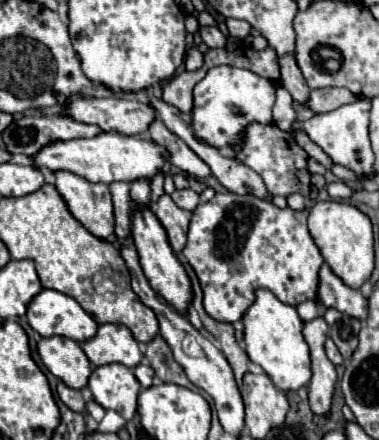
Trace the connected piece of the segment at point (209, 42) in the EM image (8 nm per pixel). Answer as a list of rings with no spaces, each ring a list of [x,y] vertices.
[[[201,27],[201,39],[207,47],[225,47],[227,37],[217,27]]]

